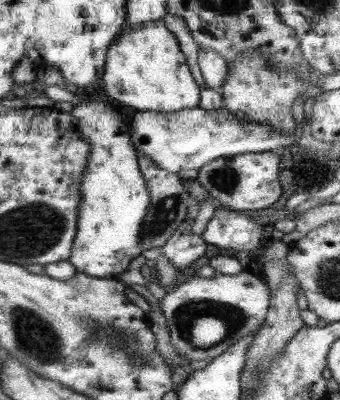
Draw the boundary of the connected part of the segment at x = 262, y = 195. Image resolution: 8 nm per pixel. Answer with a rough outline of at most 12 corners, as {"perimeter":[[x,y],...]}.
{"perimeter":[[242,153],[200,167],[196,180],[233,211],[281,198],[279,155]]}

